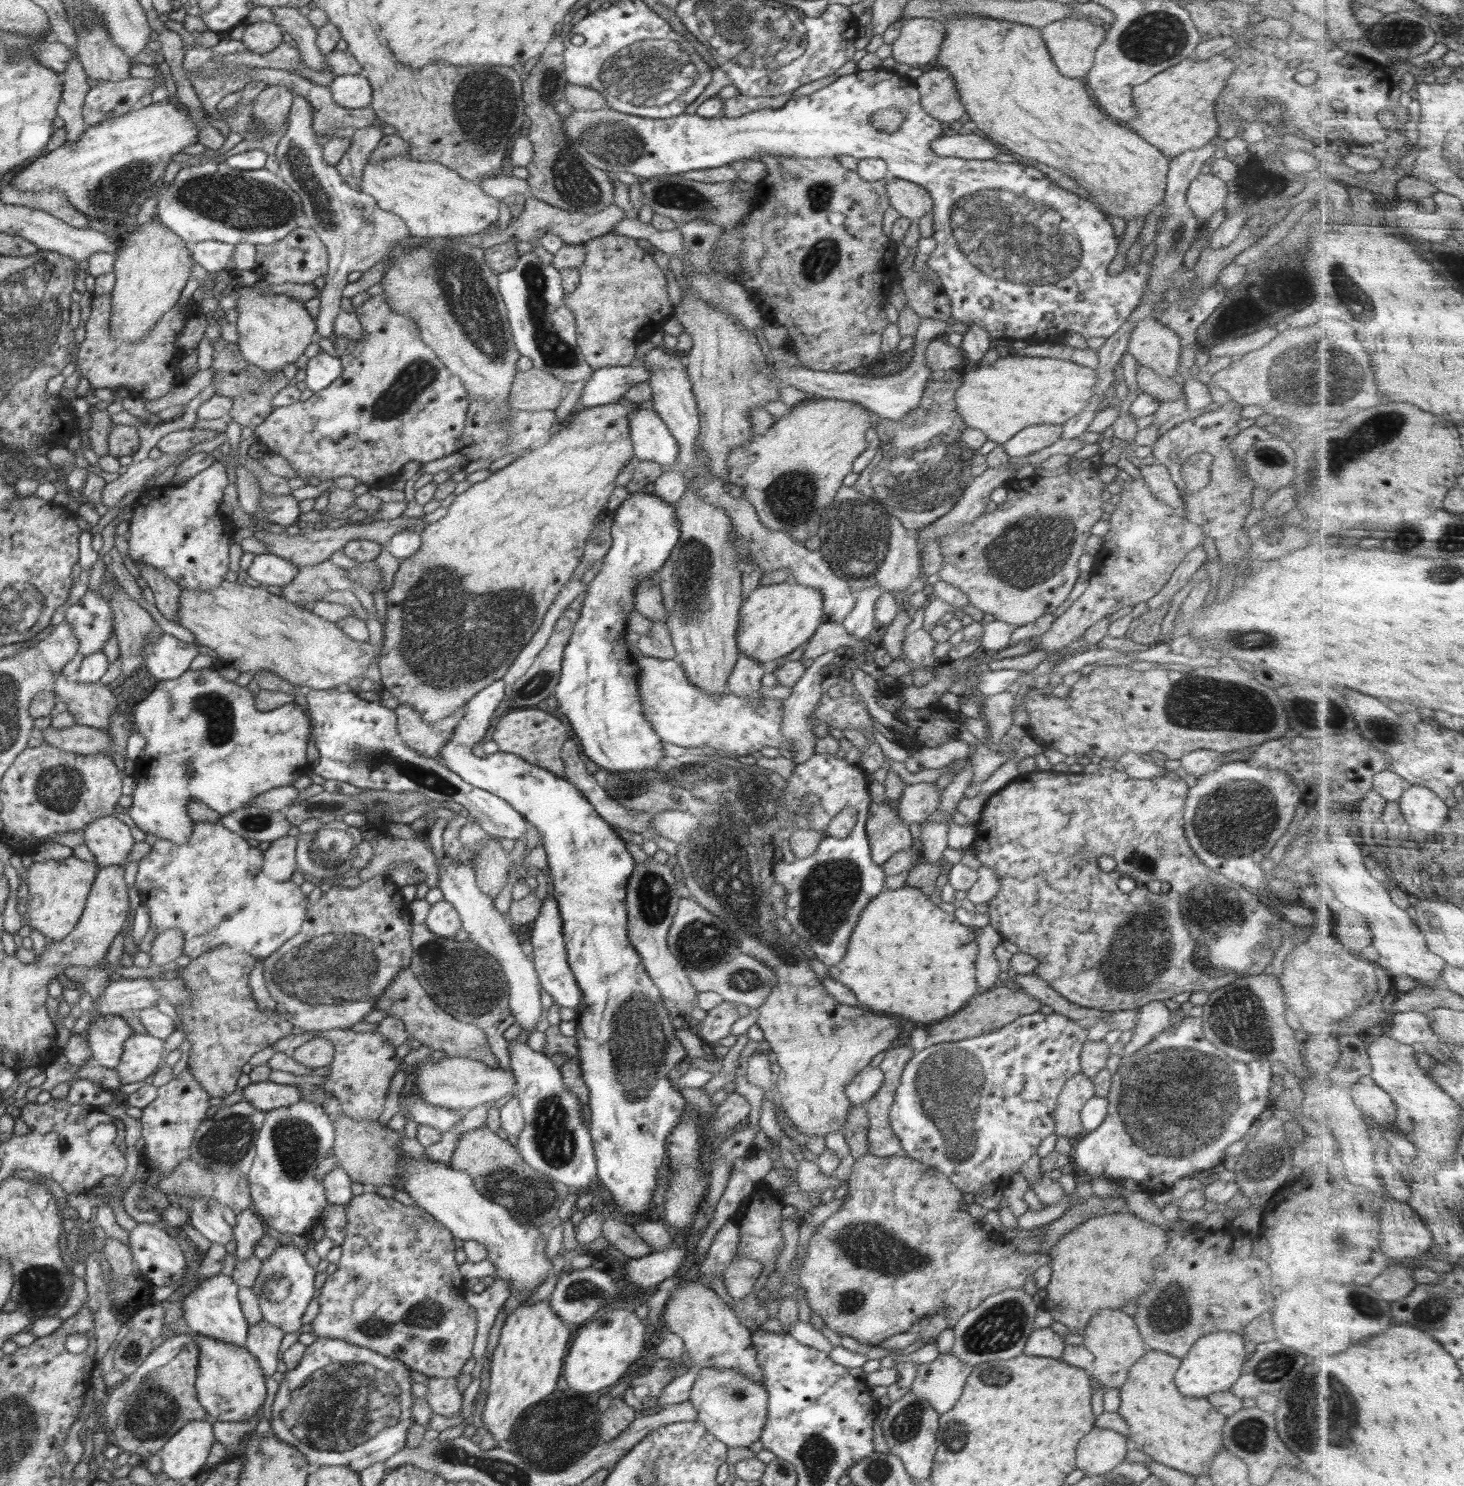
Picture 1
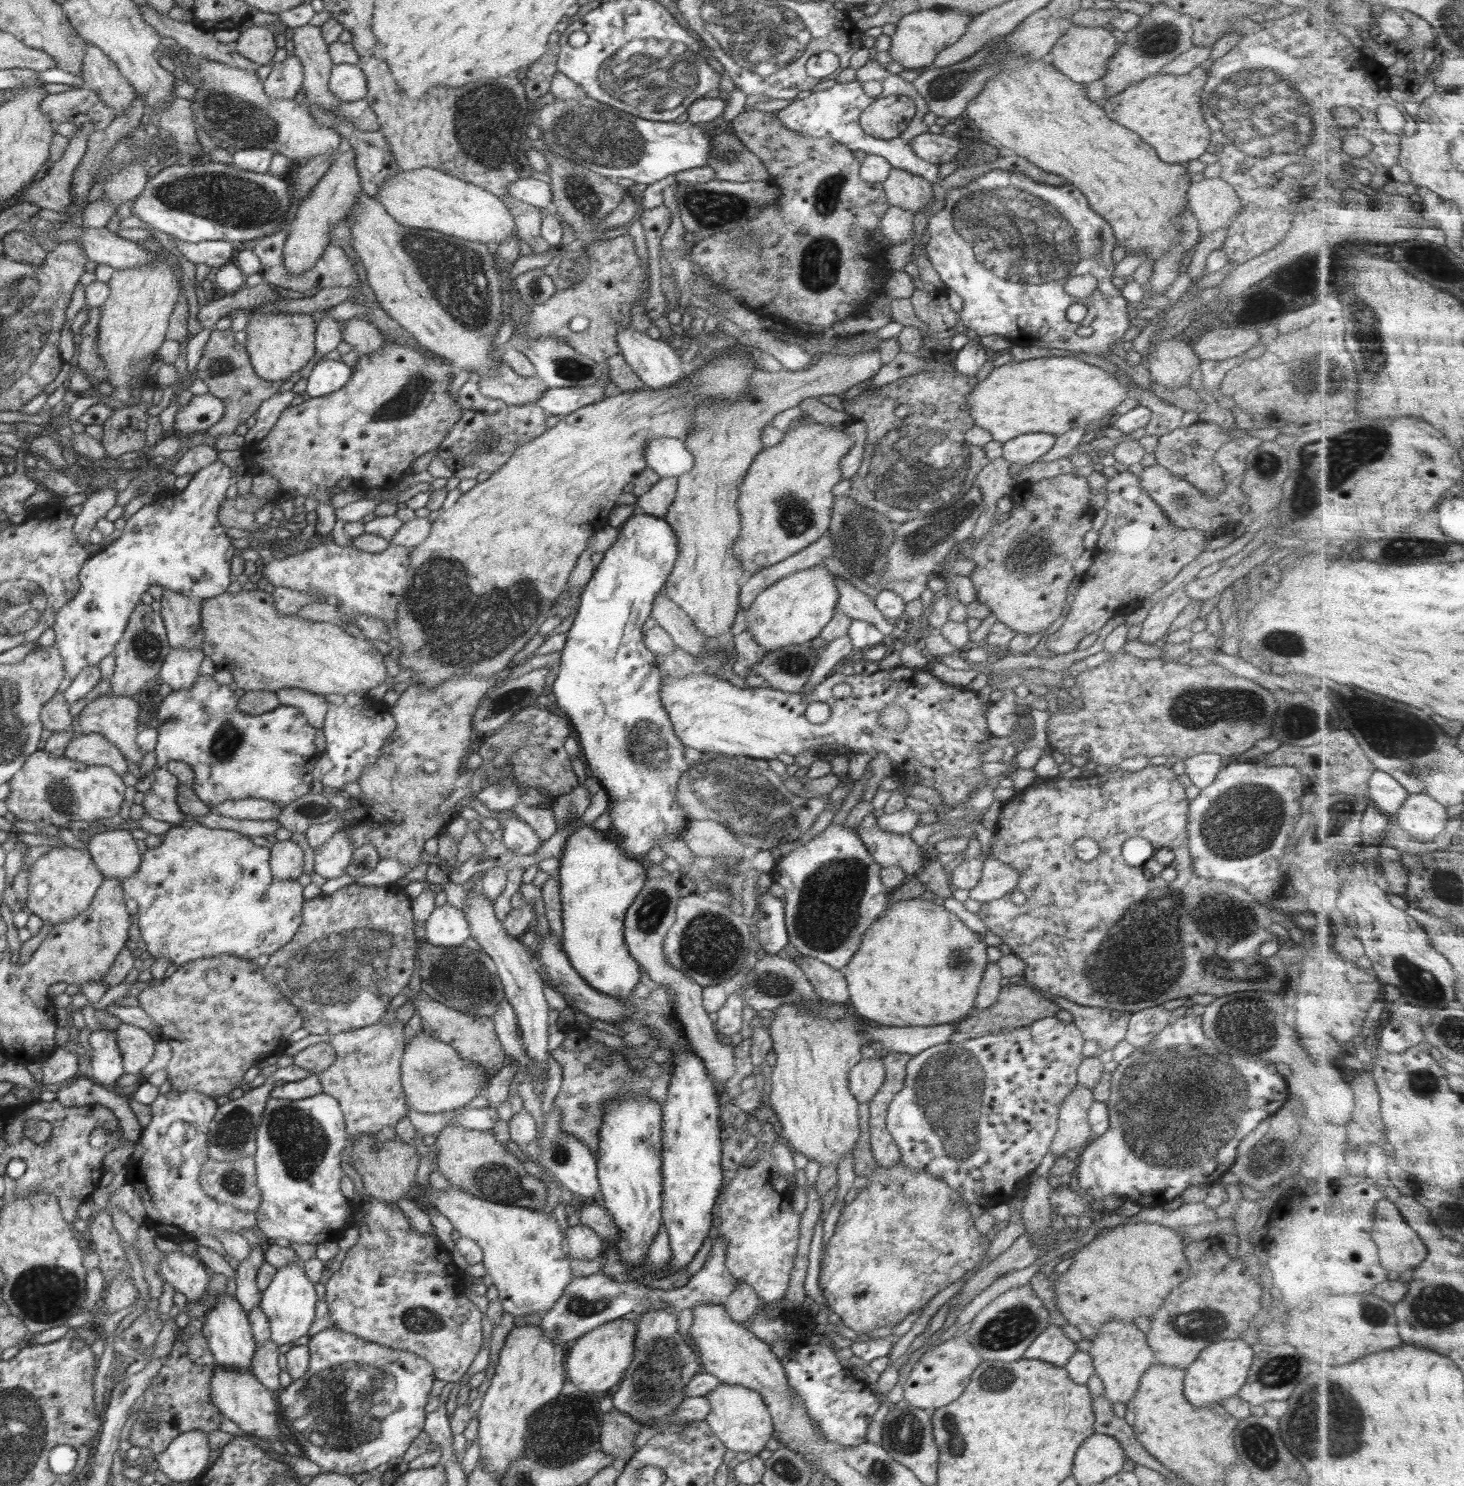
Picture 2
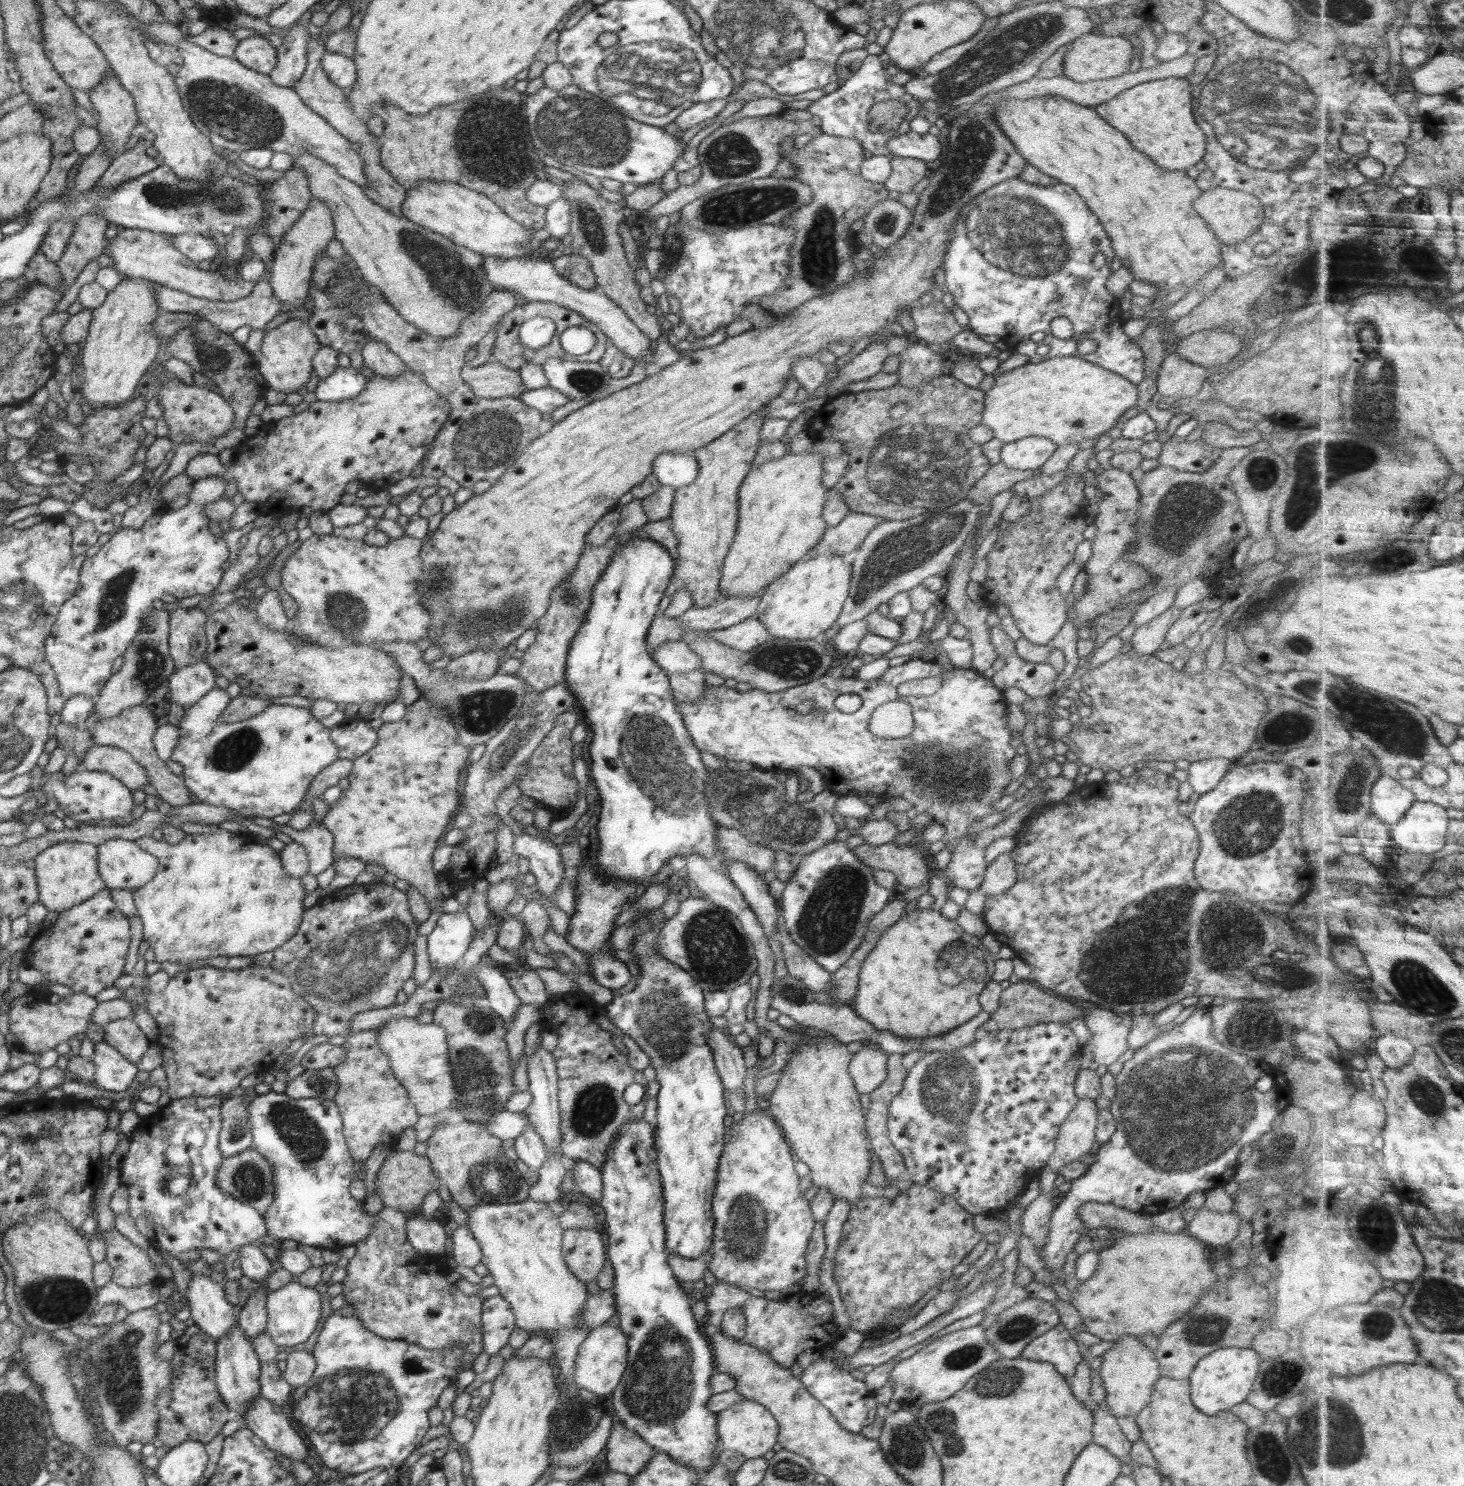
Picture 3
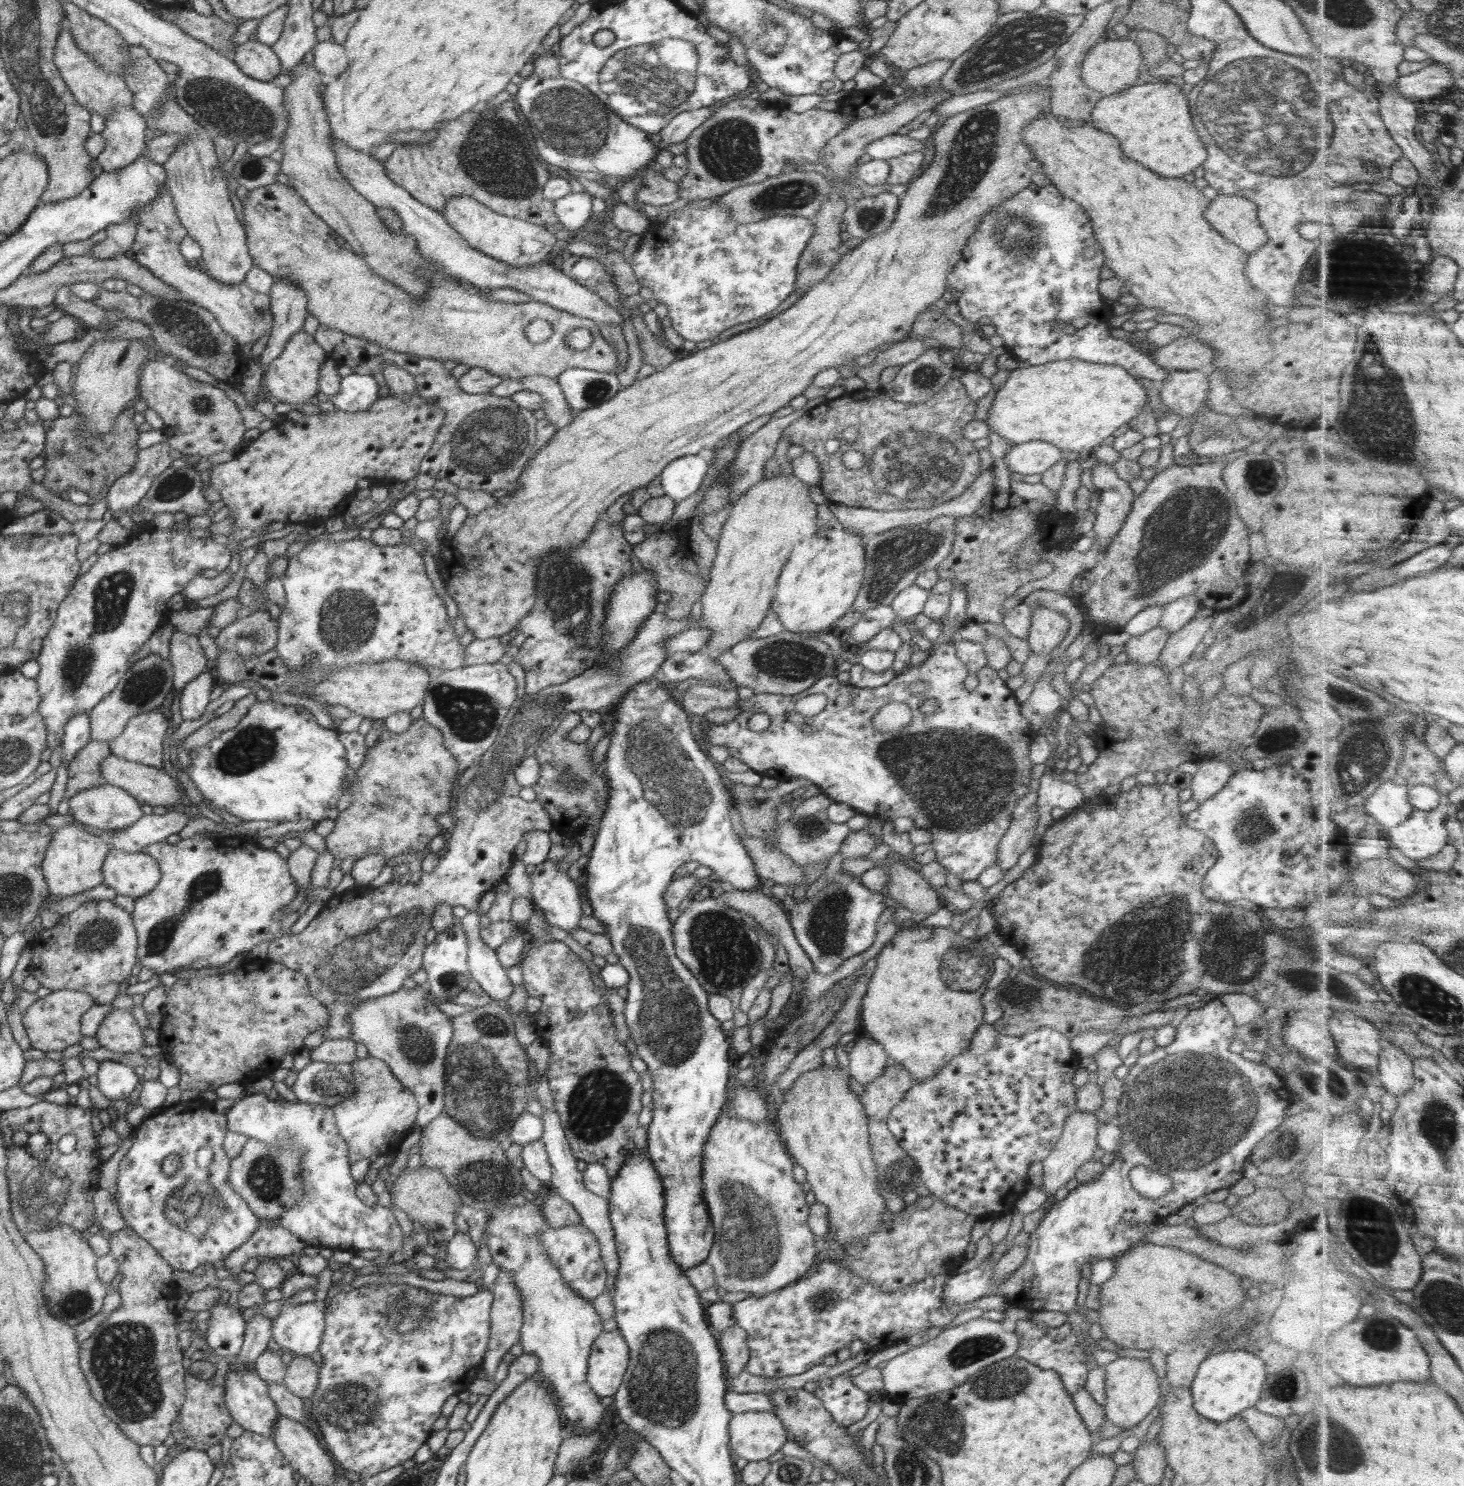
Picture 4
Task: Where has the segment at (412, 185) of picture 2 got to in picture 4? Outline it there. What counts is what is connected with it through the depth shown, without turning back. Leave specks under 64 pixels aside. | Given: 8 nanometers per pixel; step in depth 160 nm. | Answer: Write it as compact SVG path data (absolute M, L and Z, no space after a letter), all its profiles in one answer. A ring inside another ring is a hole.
M468 196L450 198L441 215L472 248L514 268L549 262L558 252L559 242L549 227L496 214Z

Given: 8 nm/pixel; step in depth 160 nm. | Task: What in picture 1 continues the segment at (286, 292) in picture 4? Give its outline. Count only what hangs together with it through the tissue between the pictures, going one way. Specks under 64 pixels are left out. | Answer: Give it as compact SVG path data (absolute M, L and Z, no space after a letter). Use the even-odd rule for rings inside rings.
M368 126L356 130L354 136L350 139L350 146L348 146L348 150L346 150L346 153L342 156L340 163L338 163L335 169L338 172L338 176L344 182L347 182L346 184L352 190L362 192L360 184L364 166L370 160L376 145L382 141L384 136L380 127Z

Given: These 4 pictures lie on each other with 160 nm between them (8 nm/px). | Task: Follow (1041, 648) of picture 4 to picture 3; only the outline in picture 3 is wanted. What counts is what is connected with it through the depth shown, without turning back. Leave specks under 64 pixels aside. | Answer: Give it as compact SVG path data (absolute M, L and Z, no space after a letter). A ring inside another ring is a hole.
M1081 475L1063 479L1060 484L1051 488L1037 499L1030 500L1031 507L1026 515L1020 517L1011 528L1011 534L998 539L985 559L988 563L987 574L982 586L983 600L988 604L988 609L1006 605L1010 615L1016 621L1018 631L1032 644L1050 645L1050 642L1065 626L1067 606L1065 596L1058 590L1057 576L1073 562L1076 547L1085 539L1082 536L1090 521L1091 512L1082 507L1085 498L1085 482Z

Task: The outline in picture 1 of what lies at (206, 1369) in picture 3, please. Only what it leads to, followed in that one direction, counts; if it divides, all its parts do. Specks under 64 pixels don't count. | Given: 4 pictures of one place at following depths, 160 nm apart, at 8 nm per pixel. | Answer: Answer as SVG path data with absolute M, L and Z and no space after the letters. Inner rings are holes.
M195 1342L185 1344L180 1352L165 1366L152 1370L144 1377L141 1385L133 1390L113 1430L115 1441L111 1442L120 1450L143 1458L158 1454L159 1450L190 1421L208 1420L197 1397L195 1380L198 1376L199 1348Z

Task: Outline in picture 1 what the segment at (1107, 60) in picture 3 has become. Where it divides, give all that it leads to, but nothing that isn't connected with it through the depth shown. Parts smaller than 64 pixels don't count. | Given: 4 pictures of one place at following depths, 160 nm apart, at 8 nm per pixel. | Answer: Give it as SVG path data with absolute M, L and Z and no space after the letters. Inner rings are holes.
M1072 16L1048 23L1039 31L1043 38L1044 46L1049 50L1051 59L1054 61L1057 69L1064 76L1081 80L1083 80L1083 76L1088 70L1091 69L1096 59L1096 49L1105 39L1105 30L1099 22L1081 16Z

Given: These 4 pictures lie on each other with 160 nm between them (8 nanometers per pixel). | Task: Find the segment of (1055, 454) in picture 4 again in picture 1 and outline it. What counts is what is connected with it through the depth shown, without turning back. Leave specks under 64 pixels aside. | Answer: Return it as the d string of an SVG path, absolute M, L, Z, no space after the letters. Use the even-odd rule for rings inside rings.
M1034 425L1027 426L1009 438L1003 444L1005 453L1010 459L1019 456L1028 456L1047 446L1054 444L1061 438L1062 425Z

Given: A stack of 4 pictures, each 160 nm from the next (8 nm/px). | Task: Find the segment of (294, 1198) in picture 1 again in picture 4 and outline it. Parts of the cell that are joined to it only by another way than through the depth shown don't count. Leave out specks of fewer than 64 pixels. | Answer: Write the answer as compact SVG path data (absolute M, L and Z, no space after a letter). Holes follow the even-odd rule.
M252 1094L240 1098L225 1114L227 1130L238 1134L244 1134L249 1139L256 1139L264 1144L281 1144L290 1140L288 1147L296 1149L302 1147L302 1182L303 1195L290 1209L285 1210L276 1220L280 1227L284 1227L294 1234L307 1246L316 1246L319 1249L331 1248L333 1250L382 1250L391 1255L399 1251L407 1240L403 1238L403 1232L391 1207L383 1207L376 1204L374 1207L366 1206L355 1193L355 1181L351 1176L350 1160L348 1160L348 1144L340 1137L336 1126L336 1118L332 1107L310 1104L304 1102L288 1102L284 1100L270 1100L266 1094Z

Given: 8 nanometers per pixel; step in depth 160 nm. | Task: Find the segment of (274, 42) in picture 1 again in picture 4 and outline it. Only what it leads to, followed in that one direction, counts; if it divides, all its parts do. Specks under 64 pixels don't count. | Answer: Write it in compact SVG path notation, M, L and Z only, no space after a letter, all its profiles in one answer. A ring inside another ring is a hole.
M256 40L238 45L232 59L244 74L262 82L272 81L281 72L279 58L272 47Z

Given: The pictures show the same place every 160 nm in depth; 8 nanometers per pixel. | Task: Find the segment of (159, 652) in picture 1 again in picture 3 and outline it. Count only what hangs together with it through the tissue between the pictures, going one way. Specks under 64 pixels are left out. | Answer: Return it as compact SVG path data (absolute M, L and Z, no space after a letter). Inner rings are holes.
M205 660L188 664L180 670L175 670L168 678L167 683L170 687L168 696L172 702L176 702L178 706L183 706L185 709L216 687L216 677Z

